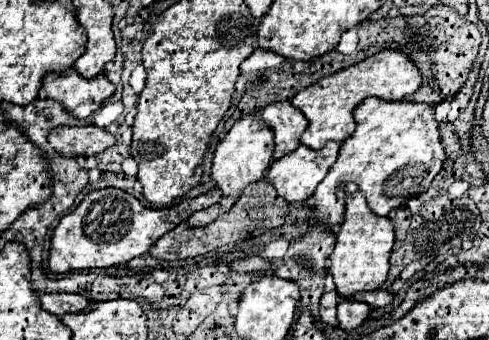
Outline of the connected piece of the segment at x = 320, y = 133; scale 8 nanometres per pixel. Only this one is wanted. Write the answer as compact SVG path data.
M386 49L380 51L372 57L366 57L364 61L346 67L338 73L326 75L314 85L300 89L292 97L292 105L298 107L306 119L308 119L308 129L302 133L300 141L302 145L310 149L322 149L328 141L344 141L354 133L356 123L352 117L352 111L360 101L366 97L388 97L388 99L404 99L410 93L414 93L422 83L418 67L410 61L410 57L402 51Z

